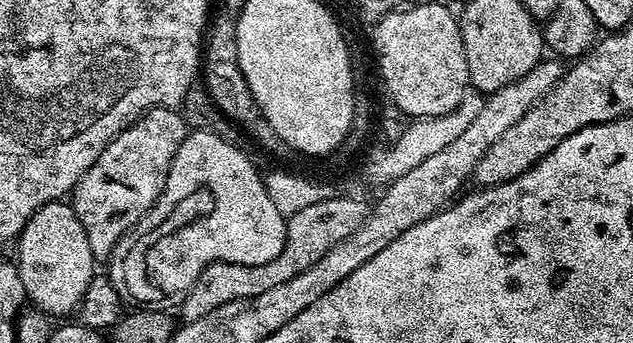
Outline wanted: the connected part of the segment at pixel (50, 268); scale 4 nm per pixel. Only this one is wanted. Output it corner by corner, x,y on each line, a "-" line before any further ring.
60,199
42,205
25,223
17,238
18,245
17,264
27,301
55,319
62,313
74,314
85,295
85,287
97,276
97,258
89,247
81,219
77,219
74,204

